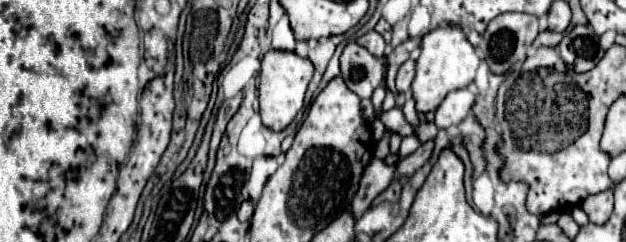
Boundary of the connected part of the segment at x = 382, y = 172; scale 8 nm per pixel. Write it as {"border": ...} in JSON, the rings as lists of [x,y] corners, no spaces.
{"border":[[[373,158],[367,164],[367,168],[363,170],[359,188],[351,202],[351,210],[353,210],[355,218],[359,218],[367,210],[367,204],[371,204],[375,200],[375,196],[379,196],[389,186],[393,172],[395,172],[395,166],[387,166],[379,158]]]}

